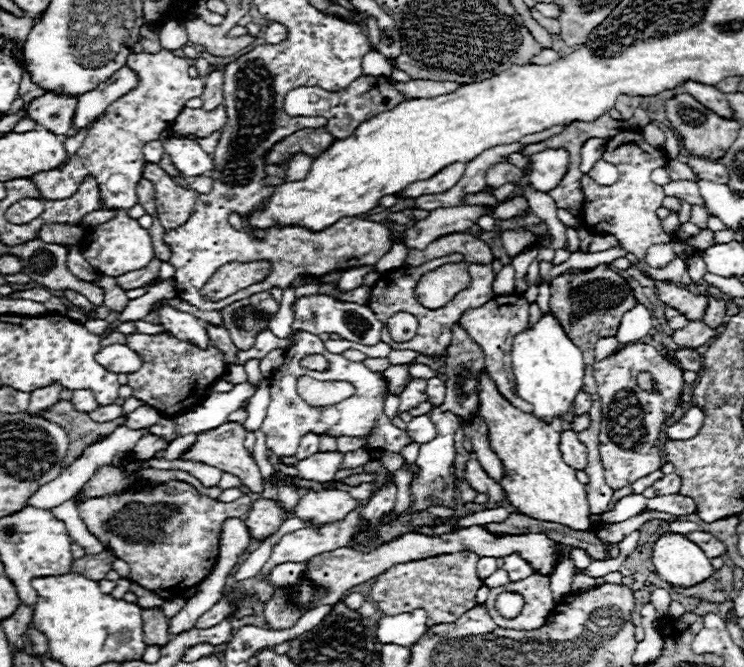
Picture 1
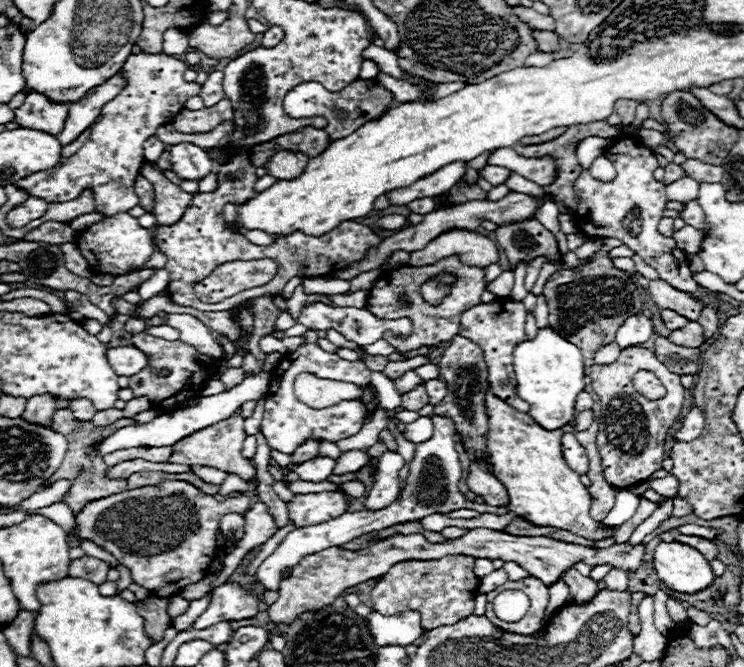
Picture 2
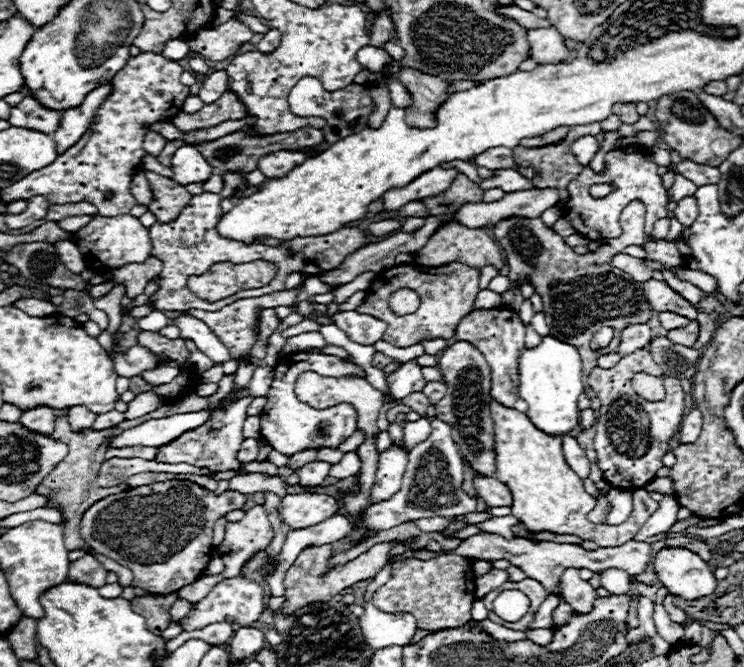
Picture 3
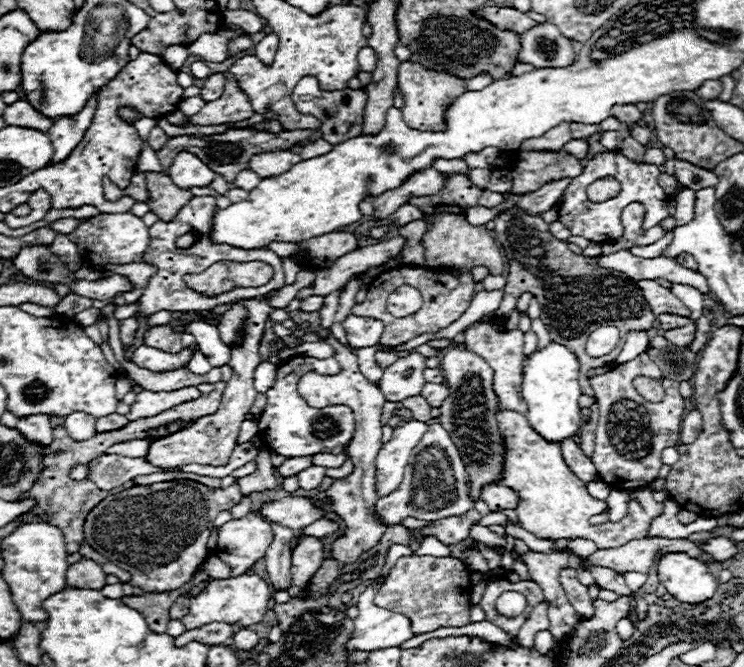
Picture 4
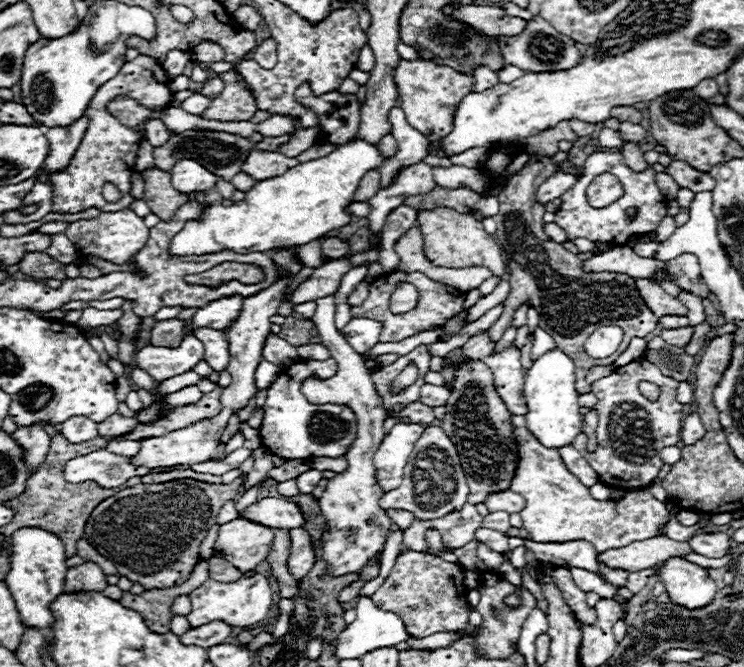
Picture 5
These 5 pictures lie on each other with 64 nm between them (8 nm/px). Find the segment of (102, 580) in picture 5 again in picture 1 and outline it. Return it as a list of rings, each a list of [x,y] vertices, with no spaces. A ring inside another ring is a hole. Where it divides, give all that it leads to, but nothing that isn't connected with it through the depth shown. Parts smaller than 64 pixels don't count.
[[[104,550],[102,554],[96,554],[96,556],[84,556],[84,558],[78,558],[72,562],[72,572],[76,574],[82,574],[82,576],[88,576],[90,580],[104,580],[106,574],[112,570],[112,550]]]

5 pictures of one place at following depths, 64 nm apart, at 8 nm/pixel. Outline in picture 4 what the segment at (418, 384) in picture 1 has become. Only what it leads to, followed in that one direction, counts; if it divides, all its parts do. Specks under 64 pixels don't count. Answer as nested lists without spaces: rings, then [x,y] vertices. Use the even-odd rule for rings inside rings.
[[[422,396],[408,398],[408,400],[404,400],[402,404],[404,404],[404,408],[408,408],[408,410],[412,412],[412,418],[414,418],[414,420],[424,420],[424,422],[432,420],[432,416],[430,416],[430,410],[432,410],[432,408],[428,406],[428,402],[426,402]]]

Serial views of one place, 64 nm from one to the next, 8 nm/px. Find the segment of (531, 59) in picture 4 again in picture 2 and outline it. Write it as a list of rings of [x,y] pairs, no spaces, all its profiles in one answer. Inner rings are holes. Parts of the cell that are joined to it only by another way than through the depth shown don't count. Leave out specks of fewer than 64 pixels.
[[[532,30],[532,38],[538,44],[538,52],[548,52],[548,54],[556,54],[560,50],[560,38],[556,32],[550,30]]]

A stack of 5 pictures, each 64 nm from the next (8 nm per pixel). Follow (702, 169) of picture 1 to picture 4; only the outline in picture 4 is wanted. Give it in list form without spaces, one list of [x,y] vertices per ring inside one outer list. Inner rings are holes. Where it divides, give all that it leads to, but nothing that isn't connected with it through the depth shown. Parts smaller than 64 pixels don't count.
[[[684,160],[676,162],[676,166],[674,166],[674,178],[676,178],[682,186],[686,186],[686,188],[690,188],[690,190],[694,190],[694,192],[698,192],[698,190],[702,190],[702,188],[714,188],[714,184],[718,182],[718,178],[714,176],[712,170],[698,168],[698,166],[688,164],[688,162],[684,162]]]

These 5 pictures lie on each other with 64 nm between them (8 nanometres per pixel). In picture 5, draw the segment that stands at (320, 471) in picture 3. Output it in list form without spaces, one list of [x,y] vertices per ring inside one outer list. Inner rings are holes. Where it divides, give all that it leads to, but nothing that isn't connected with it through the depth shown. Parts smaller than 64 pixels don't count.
[[[308,470],[308,472],[300,474],[300,476],[296,478],[298,490],[300,490],[302,494],[310,494],[310,492],[316,488],[316,484],[320,482],[320,478],[322,478],[322,472],[318,472],[318,470]]]

